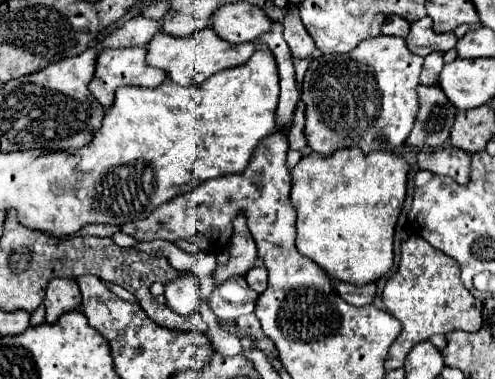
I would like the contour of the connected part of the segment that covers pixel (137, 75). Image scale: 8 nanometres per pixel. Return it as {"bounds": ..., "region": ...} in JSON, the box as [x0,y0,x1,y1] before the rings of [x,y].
{"bounds":[88,48,166,108],"region":[[[102,48],[98,52],[96,60],[96,72],[90,80],[88,88],[92,96],[104,106],[110,108],[114,102],[114,92],[120,86],[144,86],[144,88],[156,88],[166,80],[166,72],[152,68],[146,64],[146,48]]]}

